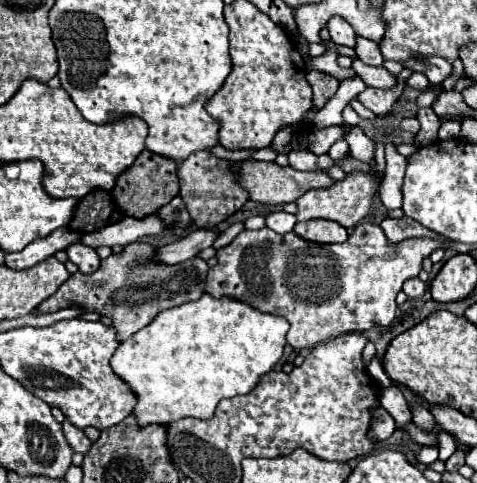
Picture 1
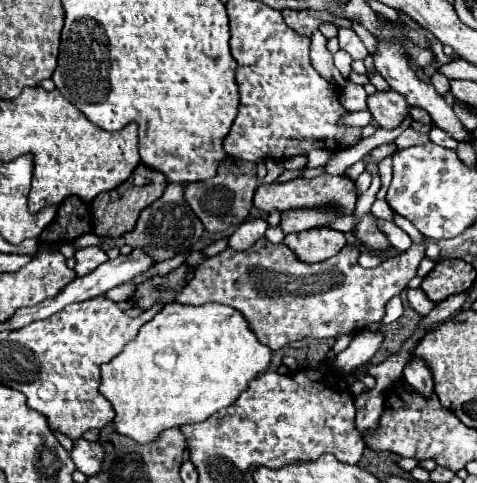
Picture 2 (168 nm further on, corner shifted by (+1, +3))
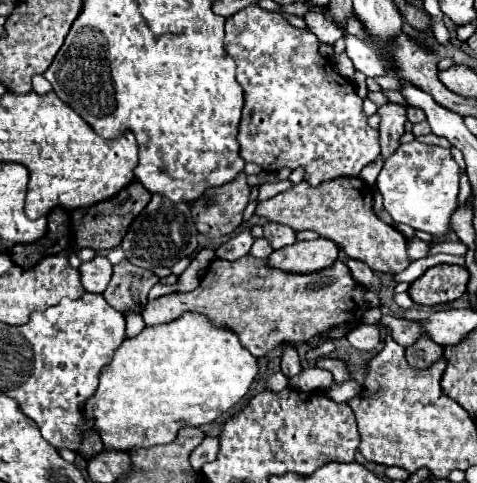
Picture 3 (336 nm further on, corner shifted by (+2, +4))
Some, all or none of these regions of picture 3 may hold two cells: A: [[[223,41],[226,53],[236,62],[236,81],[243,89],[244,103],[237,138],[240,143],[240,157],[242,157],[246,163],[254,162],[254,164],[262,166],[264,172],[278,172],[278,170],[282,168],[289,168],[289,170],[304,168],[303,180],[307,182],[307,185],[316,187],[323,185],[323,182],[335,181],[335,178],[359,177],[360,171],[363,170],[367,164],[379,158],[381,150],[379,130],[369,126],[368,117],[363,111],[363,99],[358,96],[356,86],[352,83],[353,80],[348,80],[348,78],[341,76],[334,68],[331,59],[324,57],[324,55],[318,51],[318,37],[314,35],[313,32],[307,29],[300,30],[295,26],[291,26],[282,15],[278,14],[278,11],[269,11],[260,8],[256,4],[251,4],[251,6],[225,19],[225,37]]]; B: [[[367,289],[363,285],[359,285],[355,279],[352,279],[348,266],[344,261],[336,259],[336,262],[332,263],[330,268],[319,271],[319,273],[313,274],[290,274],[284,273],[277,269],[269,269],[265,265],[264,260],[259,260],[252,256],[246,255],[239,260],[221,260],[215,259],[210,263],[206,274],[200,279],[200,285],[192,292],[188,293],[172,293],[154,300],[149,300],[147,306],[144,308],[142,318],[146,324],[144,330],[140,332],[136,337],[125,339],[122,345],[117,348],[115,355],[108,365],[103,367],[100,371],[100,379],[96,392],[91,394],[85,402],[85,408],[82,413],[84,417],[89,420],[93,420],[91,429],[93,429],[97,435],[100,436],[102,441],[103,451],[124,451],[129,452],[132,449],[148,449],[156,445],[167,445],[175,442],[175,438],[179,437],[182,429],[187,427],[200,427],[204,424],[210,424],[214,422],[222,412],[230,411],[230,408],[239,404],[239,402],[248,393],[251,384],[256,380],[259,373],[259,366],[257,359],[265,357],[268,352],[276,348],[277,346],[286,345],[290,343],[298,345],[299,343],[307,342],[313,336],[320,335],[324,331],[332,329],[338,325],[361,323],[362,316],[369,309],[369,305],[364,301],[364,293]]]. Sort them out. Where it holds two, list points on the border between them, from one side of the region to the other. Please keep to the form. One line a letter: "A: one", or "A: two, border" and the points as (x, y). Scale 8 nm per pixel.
A: one
B: two, border (146, 327), (172, 321), (187, 311), (200, 313), (212, 324), (229, 329), (256, 359)

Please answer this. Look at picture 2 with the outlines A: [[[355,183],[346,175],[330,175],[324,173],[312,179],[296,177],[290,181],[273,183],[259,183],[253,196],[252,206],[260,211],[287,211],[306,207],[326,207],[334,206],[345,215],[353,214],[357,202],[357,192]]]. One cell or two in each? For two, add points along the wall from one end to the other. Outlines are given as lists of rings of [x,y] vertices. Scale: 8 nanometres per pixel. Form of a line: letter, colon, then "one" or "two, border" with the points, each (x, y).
A: one

